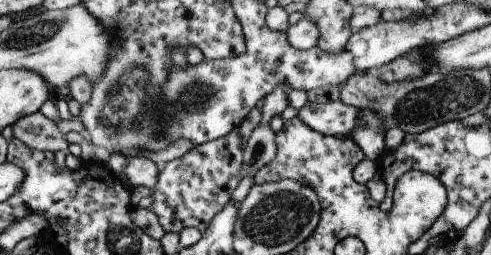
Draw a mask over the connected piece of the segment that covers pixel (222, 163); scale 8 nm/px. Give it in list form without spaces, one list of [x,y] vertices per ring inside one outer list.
[[[234,129],[226,136],[192,147],[182,157],[166,163],[152,188],[152,210],[165,232],[180,234],[184,228],[208,230],[212,218],[224,210],[240,184],[242,136]]]

